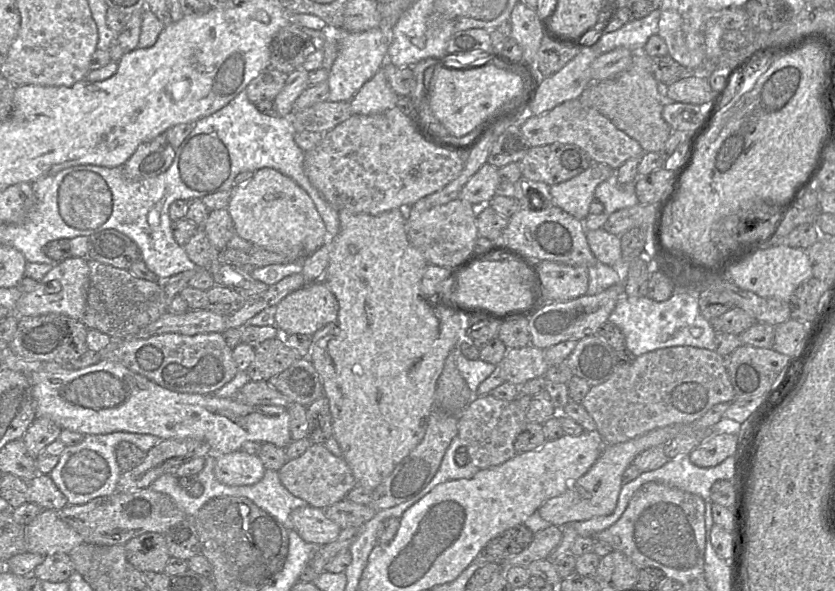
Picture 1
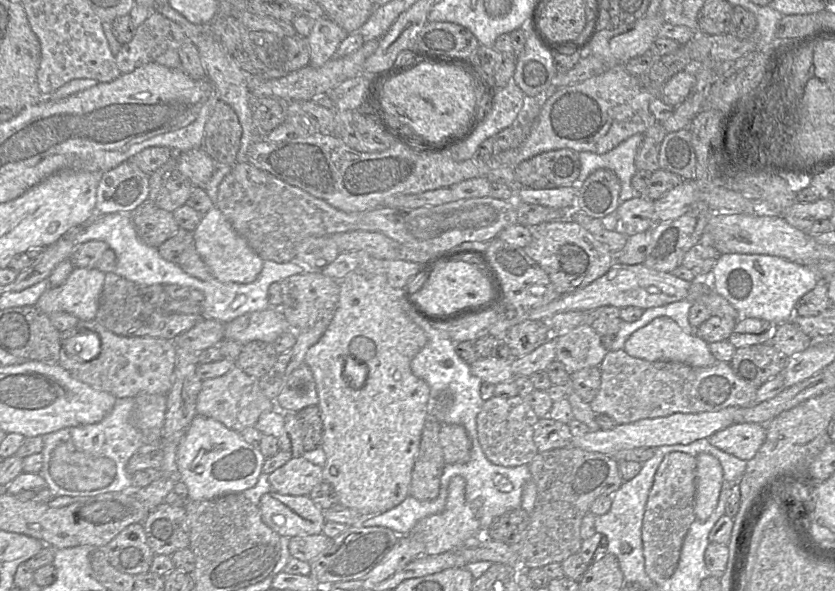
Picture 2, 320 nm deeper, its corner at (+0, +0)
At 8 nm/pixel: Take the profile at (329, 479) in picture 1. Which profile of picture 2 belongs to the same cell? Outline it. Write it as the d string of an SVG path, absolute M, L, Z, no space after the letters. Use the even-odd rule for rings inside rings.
M303 456L292 457L268 476L274 492L281 495L308 496L323 480L323 467Z

